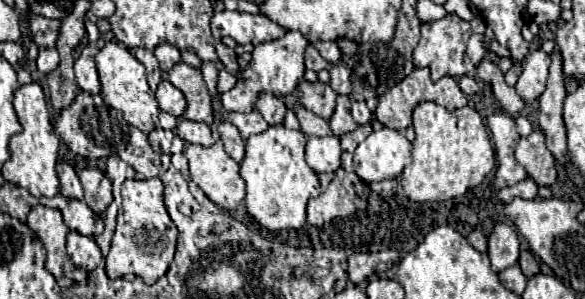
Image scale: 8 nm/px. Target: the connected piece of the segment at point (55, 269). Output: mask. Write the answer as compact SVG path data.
M37 205L31 209L27 217L29 229L37 235L37 239L43 243L47 251L45 267L47 271L61 281L63 277L63 263L67 259L65 253L65 235L69 233L69 227L63 223L61 213L57 209L47 209L43 205Z

